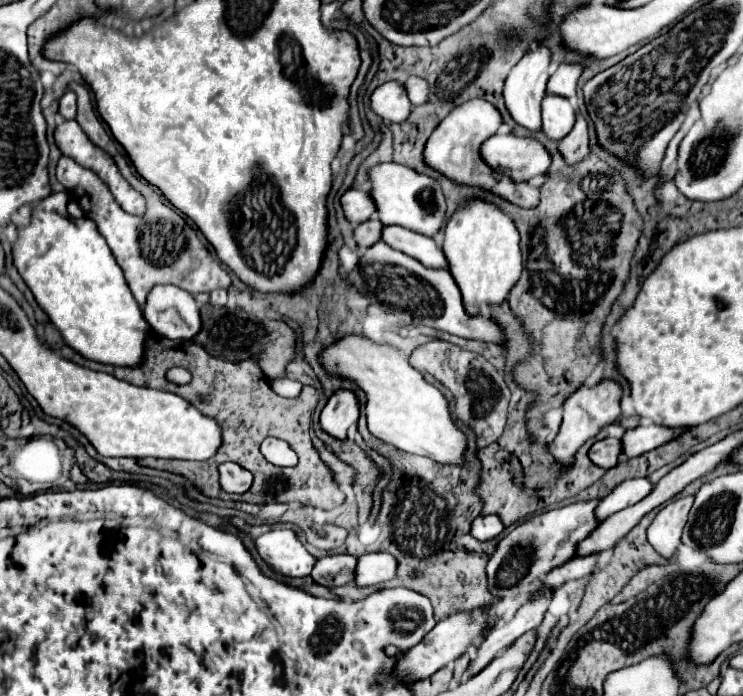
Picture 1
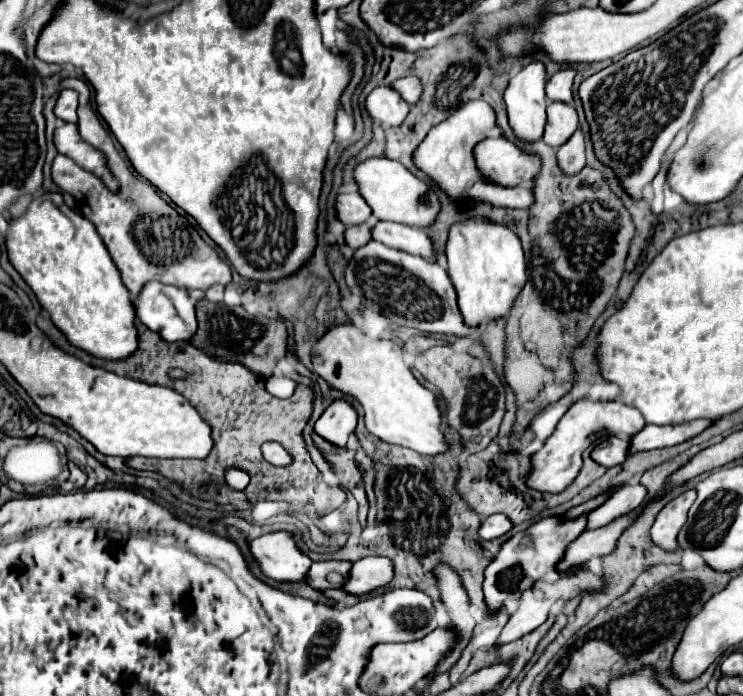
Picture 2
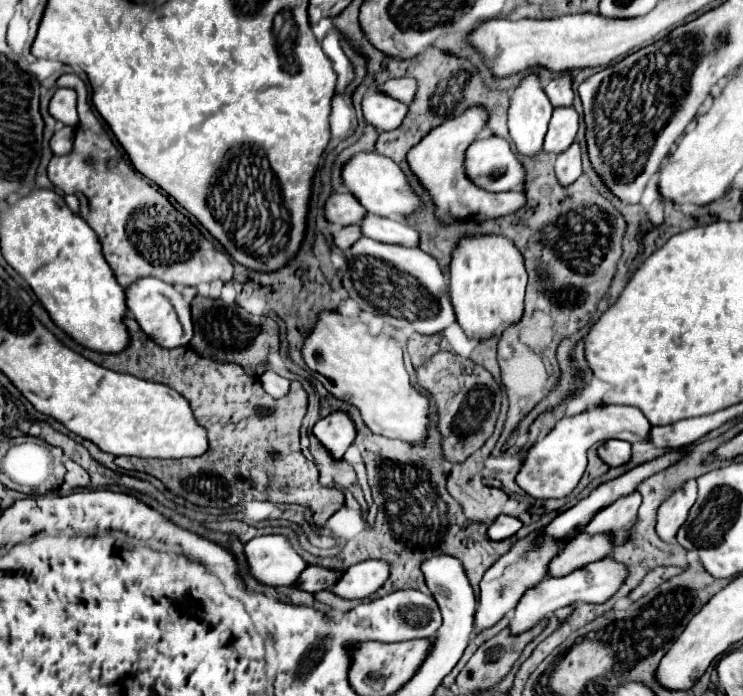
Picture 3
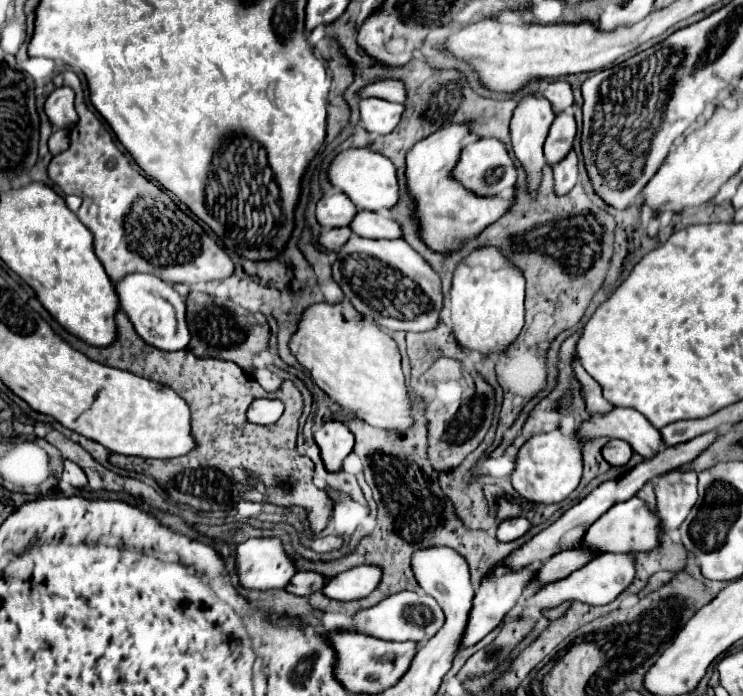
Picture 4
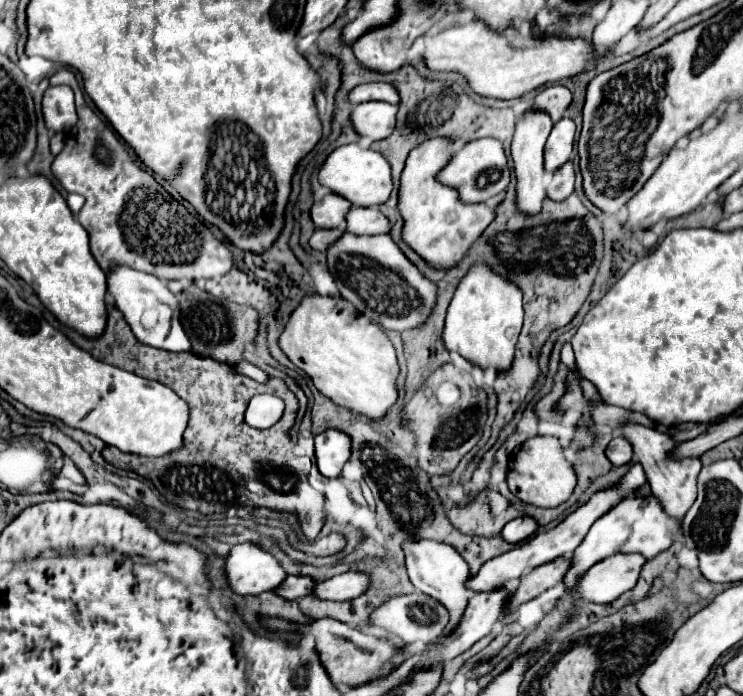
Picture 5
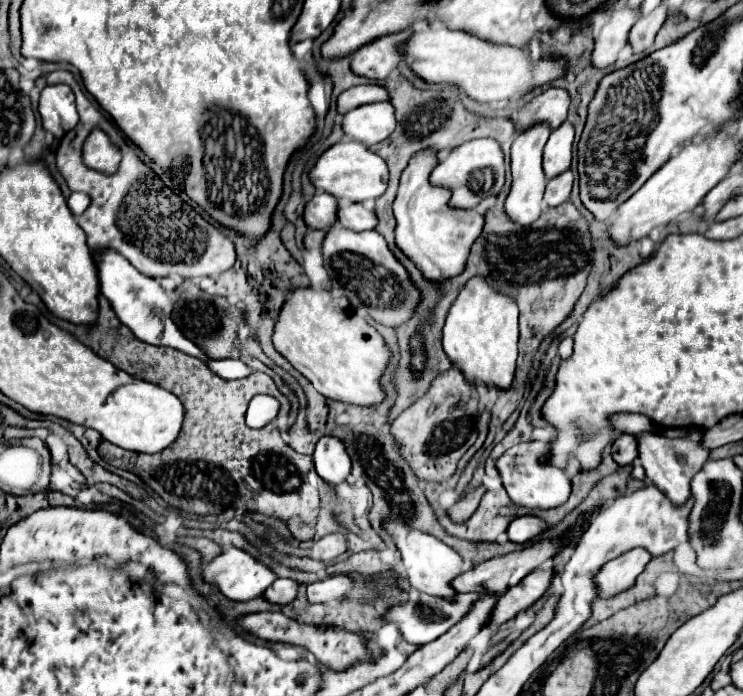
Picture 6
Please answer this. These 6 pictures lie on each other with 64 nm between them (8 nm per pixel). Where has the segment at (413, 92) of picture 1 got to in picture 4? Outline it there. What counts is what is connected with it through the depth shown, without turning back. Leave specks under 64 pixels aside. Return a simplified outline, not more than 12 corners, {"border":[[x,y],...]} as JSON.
{"border":[[402,80],[368,84],[360,96],[376,96],[404,104]]}

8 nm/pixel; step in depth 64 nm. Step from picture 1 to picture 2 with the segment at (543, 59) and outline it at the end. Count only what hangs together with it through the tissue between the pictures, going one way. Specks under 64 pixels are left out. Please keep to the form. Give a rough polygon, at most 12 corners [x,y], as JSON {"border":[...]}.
{"border":[[532,60],[504,92],[510,126],[524,142],[544,132],[546,66]]}

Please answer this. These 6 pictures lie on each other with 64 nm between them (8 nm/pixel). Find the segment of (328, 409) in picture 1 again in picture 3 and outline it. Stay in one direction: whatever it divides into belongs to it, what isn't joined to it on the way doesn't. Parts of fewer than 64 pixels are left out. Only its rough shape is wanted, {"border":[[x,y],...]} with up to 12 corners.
{"border":[[332,410],[312,432],[334,458],[356,436],[346,410]]}

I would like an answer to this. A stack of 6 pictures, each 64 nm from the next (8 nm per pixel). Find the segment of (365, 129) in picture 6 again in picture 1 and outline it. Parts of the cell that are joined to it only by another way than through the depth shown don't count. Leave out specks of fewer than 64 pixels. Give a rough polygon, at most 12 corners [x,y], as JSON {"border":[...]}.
{"border":[[392,80],[372,94],[372,110],[388,122],[404,122],[412,102],[404,82]]}

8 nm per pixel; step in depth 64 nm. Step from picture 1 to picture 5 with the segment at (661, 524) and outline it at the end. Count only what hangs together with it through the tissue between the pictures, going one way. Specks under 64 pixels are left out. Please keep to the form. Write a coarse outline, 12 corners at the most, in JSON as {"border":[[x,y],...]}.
{"border":[[636,422],[618,426],[662,510],[682,522],[700,458],[672,462],[676,442]]}

